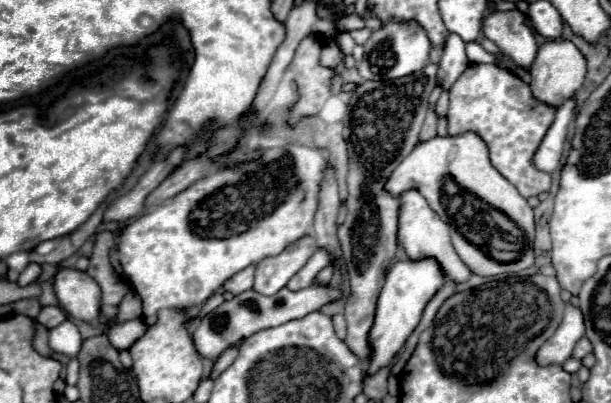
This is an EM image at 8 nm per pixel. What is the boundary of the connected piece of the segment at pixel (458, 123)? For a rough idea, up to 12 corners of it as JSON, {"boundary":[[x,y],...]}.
{"boundary":[[470,63],[448,133],[476,131],[528,199],[552,187],[532,157],[556,109],[508,69]]}

